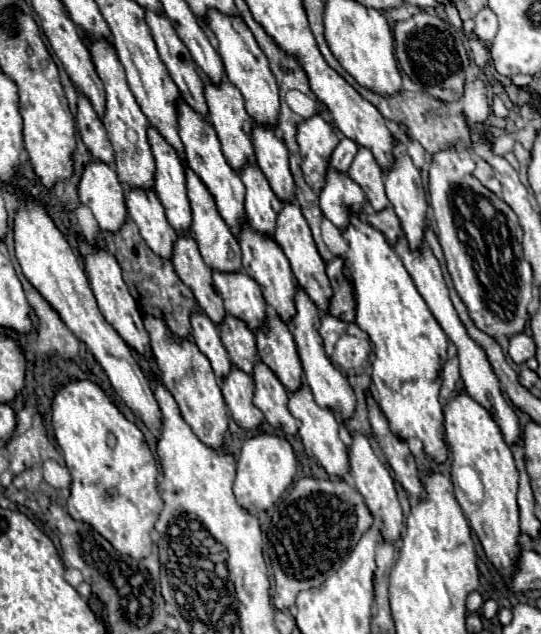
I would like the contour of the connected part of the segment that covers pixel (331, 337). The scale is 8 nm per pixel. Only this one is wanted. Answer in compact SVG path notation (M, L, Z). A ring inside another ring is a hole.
M322 314L322 326L320 326L320 336L324 340L324 346L326 346L326 354L332 358L334 354L334 344L338 342L338 338L346 332L346 322L330 316L330 314Z

